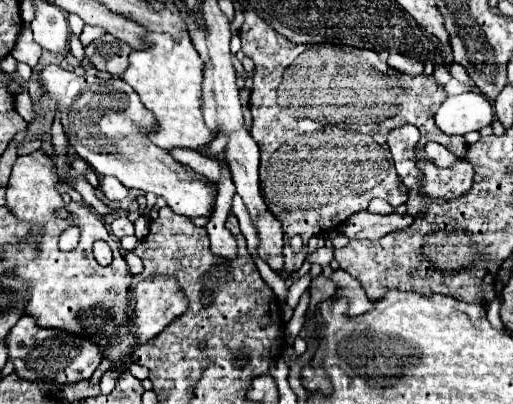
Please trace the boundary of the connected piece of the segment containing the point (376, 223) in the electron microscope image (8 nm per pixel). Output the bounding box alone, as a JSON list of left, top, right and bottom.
[342,210,412,240]

